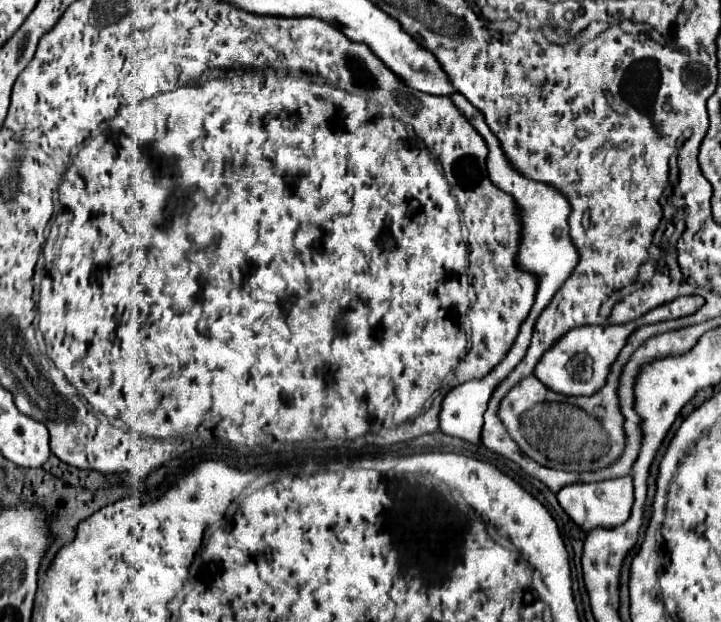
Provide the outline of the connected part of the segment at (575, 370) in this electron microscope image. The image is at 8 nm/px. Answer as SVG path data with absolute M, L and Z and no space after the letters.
M678 297L670 303L664 303L656 307L654 311L624 323L624 325L588 325L588 327L576 327L570 329L556 341L540 359L540 363L534 369L534 375L552 391L562 395L592 395L596 389L600 389L606 381L606 375L610 371L610 363L618 357L618 351L624 347L628 335L636 331L642 325L660 323L668 319L678 319L696 313L704 305L704 297Z

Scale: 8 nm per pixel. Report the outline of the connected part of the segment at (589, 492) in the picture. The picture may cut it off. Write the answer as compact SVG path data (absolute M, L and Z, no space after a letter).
M630 475L600 481L600 483L572 483L558 491L560 507L584 531L592 531L596 527L622 525L630 517L632 501L634 501L634 493L632 493L632 477Z

